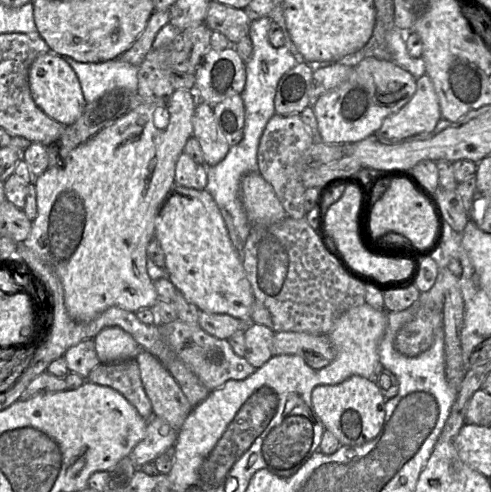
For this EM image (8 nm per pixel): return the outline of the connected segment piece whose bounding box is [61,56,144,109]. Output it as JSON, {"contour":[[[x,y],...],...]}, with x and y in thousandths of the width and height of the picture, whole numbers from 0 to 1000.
{"contour":[[[136,114],[124,116],[153,144],[179,211],[234,181],[263,191],[267,222],[293,207],[281,193],[281,134],[242,118],[204,128],[165,128]]]}

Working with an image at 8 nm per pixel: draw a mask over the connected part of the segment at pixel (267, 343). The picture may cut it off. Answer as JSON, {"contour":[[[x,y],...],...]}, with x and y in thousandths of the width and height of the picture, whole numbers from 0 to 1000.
{"contour":[[[507,657],[499,671],[501,717],[497,728],[521,750],[552,726],[552,697],[560,675],[530,659]]]}

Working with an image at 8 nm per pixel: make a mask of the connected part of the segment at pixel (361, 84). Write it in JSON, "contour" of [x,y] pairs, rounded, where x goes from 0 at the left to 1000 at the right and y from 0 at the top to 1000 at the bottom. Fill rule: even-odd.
{"contour":[[[747,116],[719,136],[719,150],[707,165],[656,191],[635,217],[648,248],[652,285],[662,291],[715,293],[764,272],[780,244],[823,217],[847,187],[849,161],[798,122]]]}

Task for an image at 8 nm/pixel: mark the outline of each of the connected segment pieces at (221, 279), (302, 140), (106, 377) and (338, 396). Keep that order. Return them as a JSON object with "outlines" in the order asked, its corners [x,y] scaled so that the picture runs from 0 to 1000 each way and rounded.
{"outlines":[[[[356,376],[326,419],[316,451],[316,484],[336,514],[340,565],[381,610],[415,634],[464,638],[509,652],[517,610],[511,577],[493,522],[468,488],[448,423],[420,384],[399,386]]],[[[558,232],[546,246],[530,280],[523,327],[534,360],[556,380],[585,439],[615,445],[623,437],[619,425],[619,392],[623,382],[615,370],[615,313],[640,291],[640,280],[617,250],[611,232],[576,236]]],[[[277,730],[204,738],[181,758],[177,772],[240,795],[295,854],[312,848],[310,821],[291,787]]],[[[721,762],[690,780],[644,785],[633,815],[662,874],[672,876],[699,907],[733,907],[756,896],[772,882],[782,860],[786,811],[762,770]]]]}

